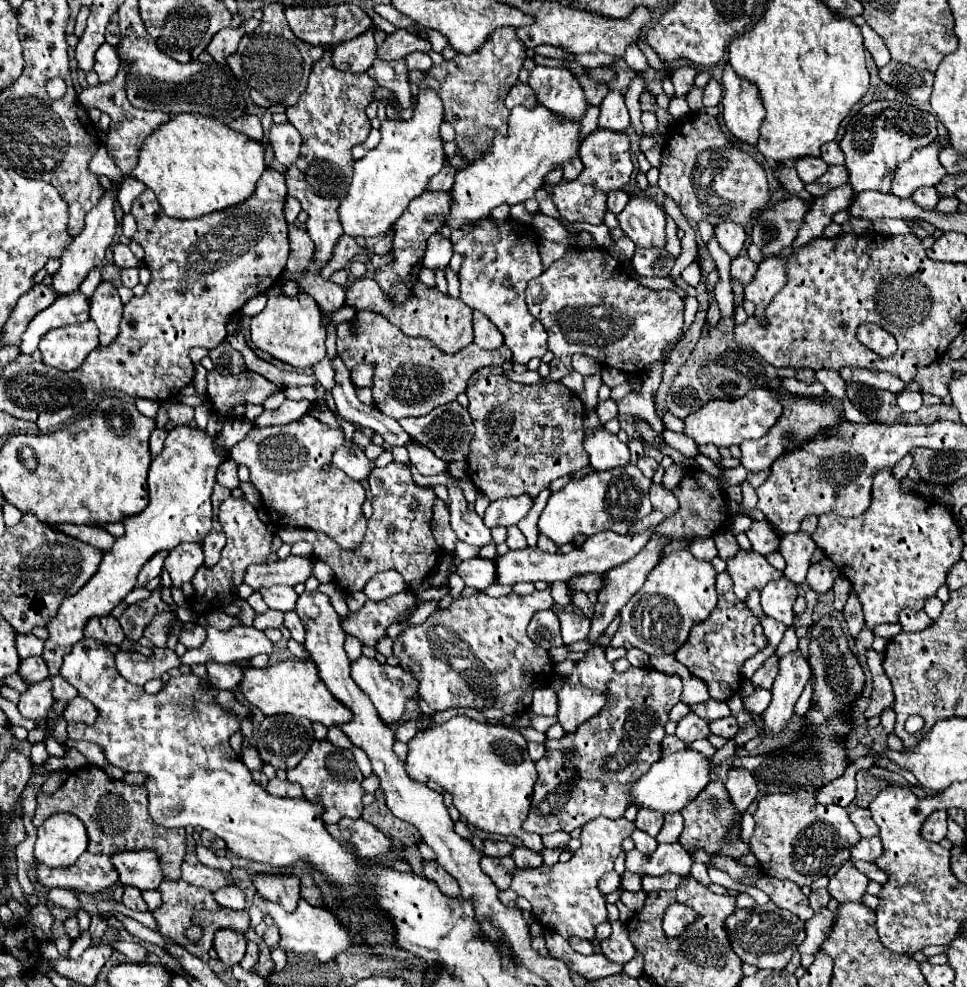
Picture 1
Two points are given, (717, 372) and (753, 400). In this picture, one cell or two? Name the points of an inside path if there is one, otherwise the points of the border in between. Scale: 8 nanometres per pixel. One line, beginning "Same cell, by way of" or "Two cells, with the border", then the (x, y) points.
Two cells, with the border (684, 420), (688, 418), (690, 413), (697, 411), (708, 401), (714, 399), (739, 399), (752, 389), (767, 387)

